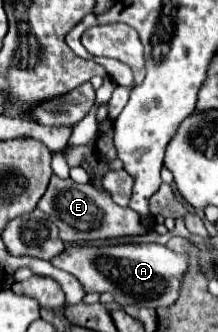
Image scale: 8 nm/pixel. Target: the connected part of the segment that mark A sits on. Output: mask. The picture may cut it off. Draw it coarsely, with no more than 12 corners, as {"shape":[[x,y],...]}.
{"shape":[[66,245],[50,263],[118,305],[170,307],[188,253]]}

